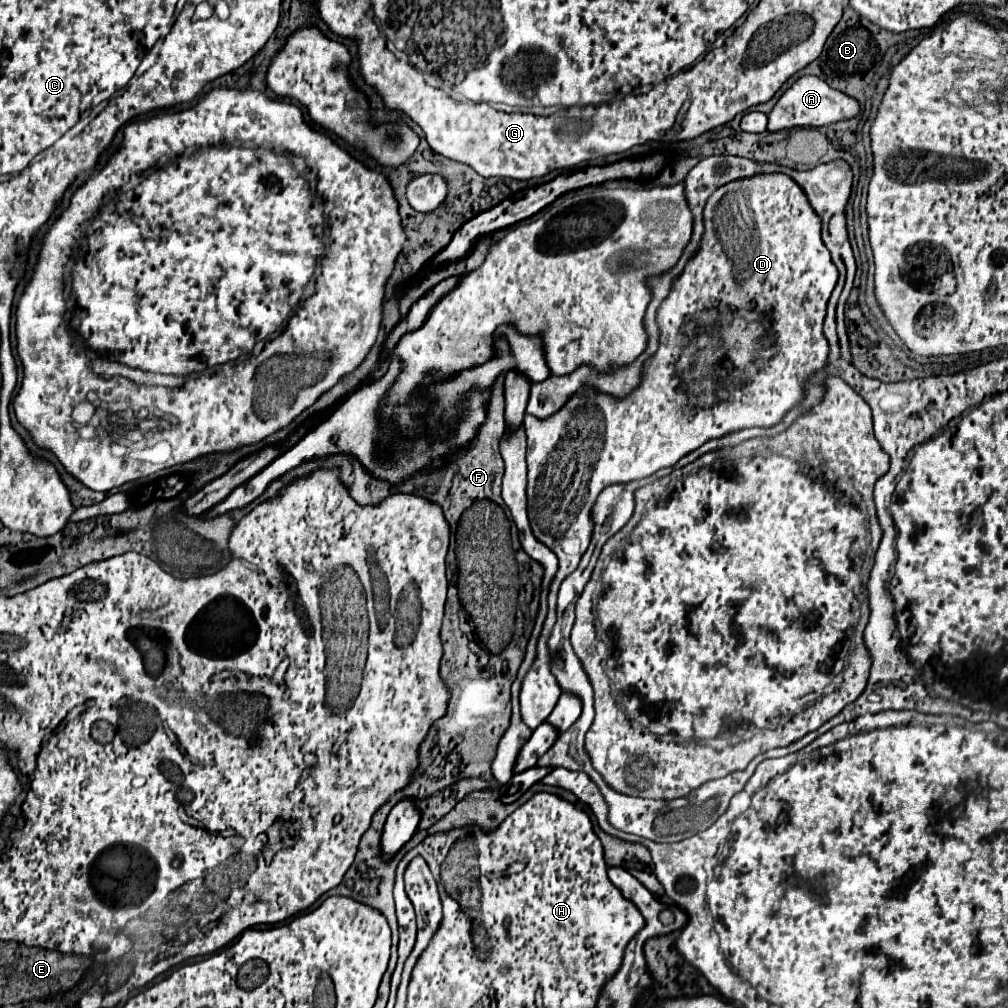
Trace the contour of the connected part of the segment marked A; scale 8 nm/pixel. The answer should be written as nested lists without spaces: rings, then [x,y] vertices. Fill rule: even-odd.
[[[799,77],[777,101],[773,111],[769,113],[769,131],[781,131],[791,127],[825,127],[837,121],[853,119],[861,111],[859,101],[843,91],[829,87],[819,77]]]

